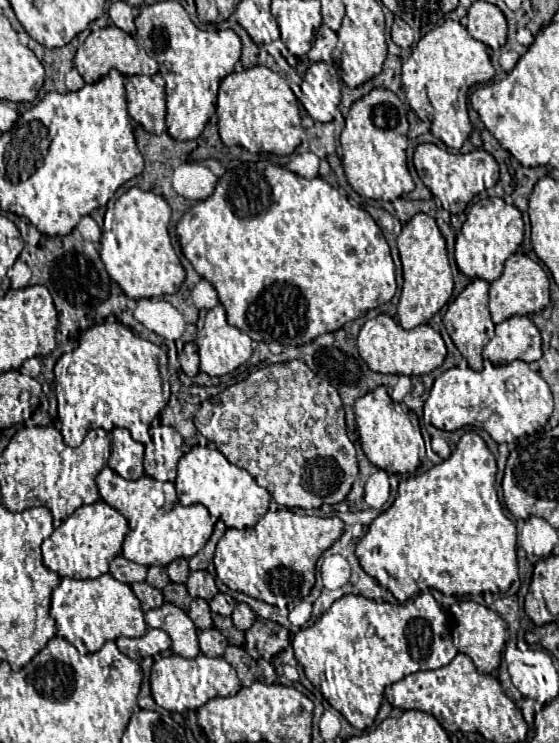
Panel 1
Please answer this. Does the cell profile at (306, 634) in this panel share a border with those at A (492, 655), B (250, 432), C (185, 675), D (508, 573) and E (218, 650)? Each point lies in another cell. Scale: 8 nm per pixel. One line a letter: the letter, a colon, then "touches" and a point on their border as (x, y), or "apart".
A: touches (450, 632)
B: apart
C: apart
D: touches (414, 595)
E: apart

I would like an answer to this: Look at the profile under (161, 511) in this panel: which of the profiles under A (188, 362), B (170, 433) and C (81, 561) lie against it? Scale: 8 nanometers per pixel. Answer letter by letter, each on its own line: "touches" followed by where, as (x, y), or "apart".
A: apart
B: touches (158, 480)
C: touches (123, 516)

